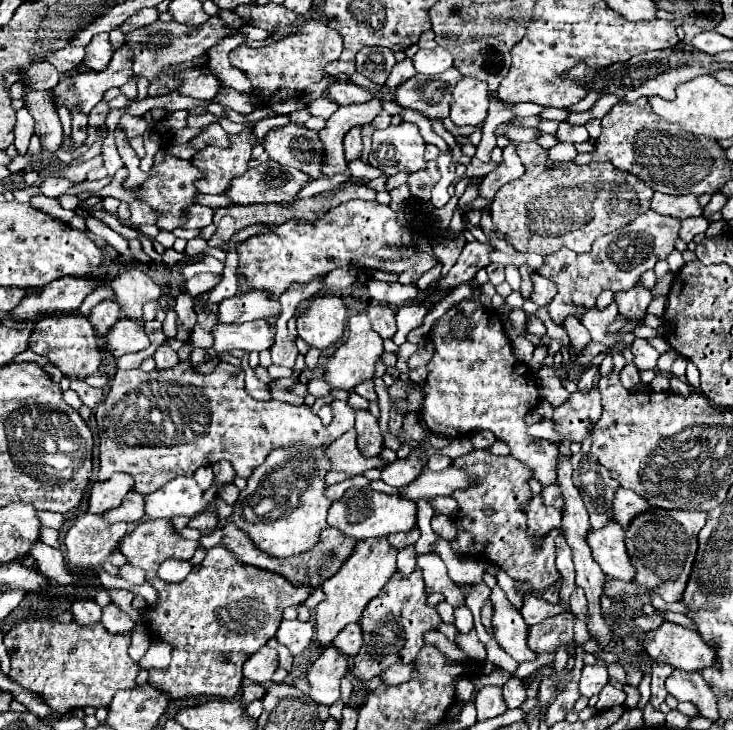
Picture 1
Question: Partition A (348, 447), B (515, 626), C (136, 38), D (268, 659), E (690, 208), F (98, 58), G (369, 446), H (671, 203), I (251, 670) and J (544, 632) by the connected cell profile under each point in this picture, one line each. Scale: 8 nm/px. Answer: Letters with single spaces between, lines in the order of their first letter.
A
B
C
D I
E H
F
G
J

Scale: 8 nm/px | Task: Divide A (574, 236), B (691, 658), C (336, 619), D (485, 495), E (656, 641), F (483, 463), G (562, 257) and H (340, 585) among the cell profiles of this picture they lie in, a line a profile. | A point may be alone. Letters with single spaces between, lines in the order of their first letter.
A
B E
C H
D F
G

